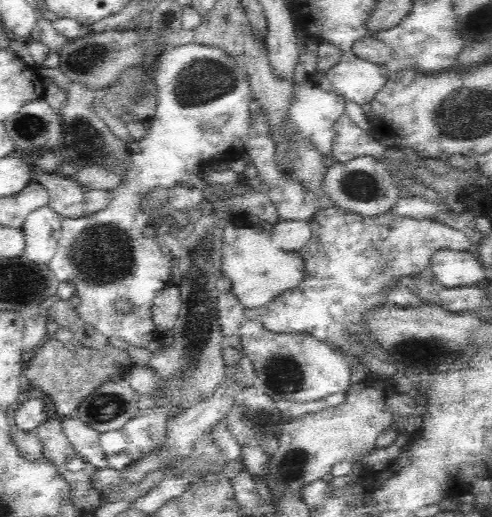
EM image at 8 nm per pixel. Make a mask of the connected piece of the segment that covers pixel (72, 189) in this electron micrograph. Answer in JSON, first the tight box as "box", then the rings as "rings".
{"box":[32,168,85,218],"rings":[[[33,168],[32,181],[42,184],[49,194],[48,206],[61,217],[74,218],[85,215],[84,192],[76,180],[61,173],[50,174]]]}

